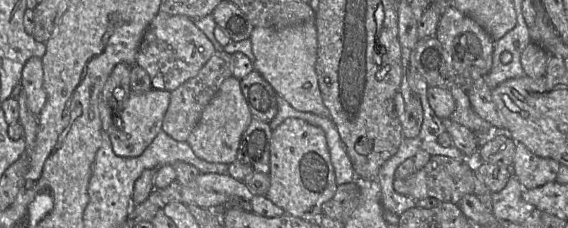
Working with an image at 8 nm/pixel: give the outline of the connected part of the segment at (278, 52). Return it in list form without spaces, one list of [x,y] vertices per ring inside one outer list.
[[[304,22],[284,28],[254,27],[251,34],[254,70],[273,87],[294,109],[328,116],[315,71],[317,59],[317,30],[314,22]]]

